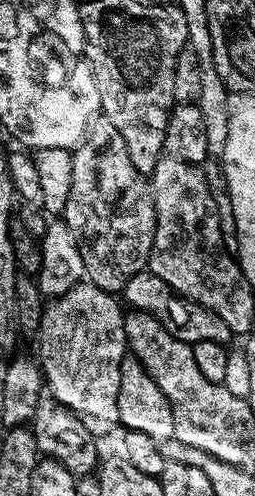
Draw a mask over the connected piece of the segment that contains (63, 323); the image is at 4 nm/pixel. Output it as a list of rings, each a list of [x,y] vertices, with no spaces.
[[[78,284],[70,288],[66,294],[54,298],[45,307],[45,315],[41,317],[41,358],[39,365],[44,385],[54,400],[63,404],[87,428],[91,436],[109,434],[119,426],[119,384],[123,363],[127,358],[125,344],[125,322],[123,310],[112,293],[101,290],[92,284]]]

